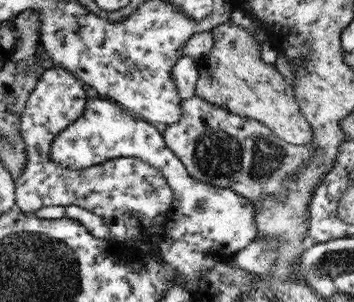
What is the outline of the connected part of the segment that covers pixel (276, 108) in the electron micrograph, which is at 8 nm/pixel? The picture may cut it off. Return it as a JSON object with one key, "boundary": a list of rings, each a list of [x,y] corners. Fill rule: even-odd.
{"boundary":[[[232,21],[224,22],[211,31],[213,48],[200,65],[200,81],[195,93],[207,98],[212,105],[230,109],[240,117],[262,121],[284,141],[292,145],[306,145],[314,140],[311,124],[299,109],[294,86],[274,65],[262,63],[260,45],[248,33],[250,29],[236,26]]]}

